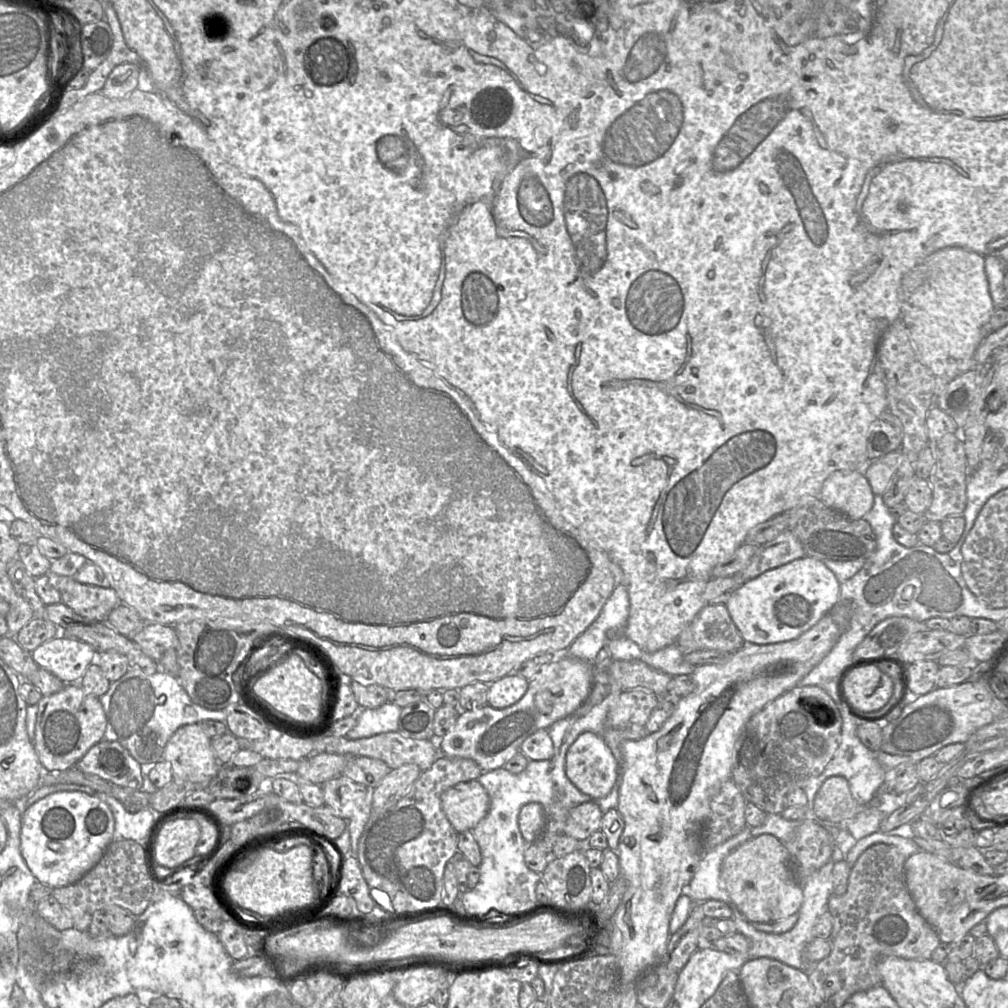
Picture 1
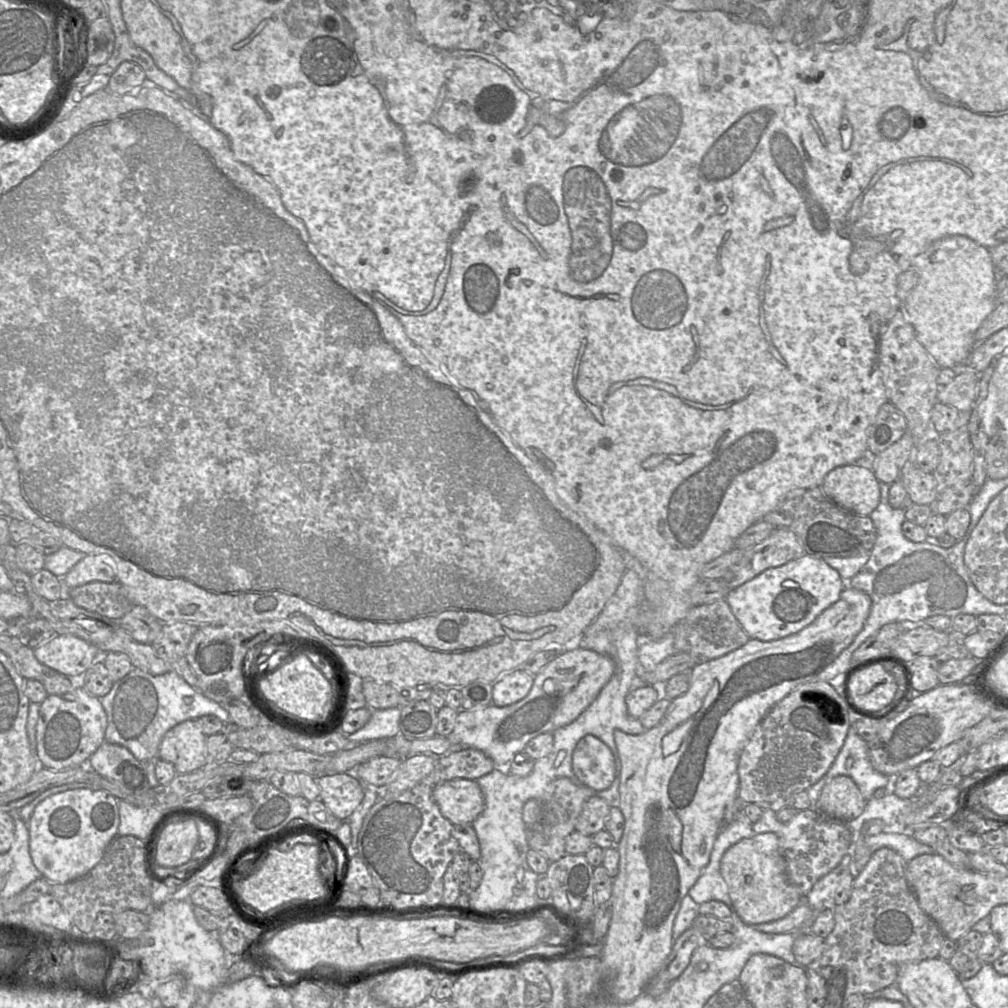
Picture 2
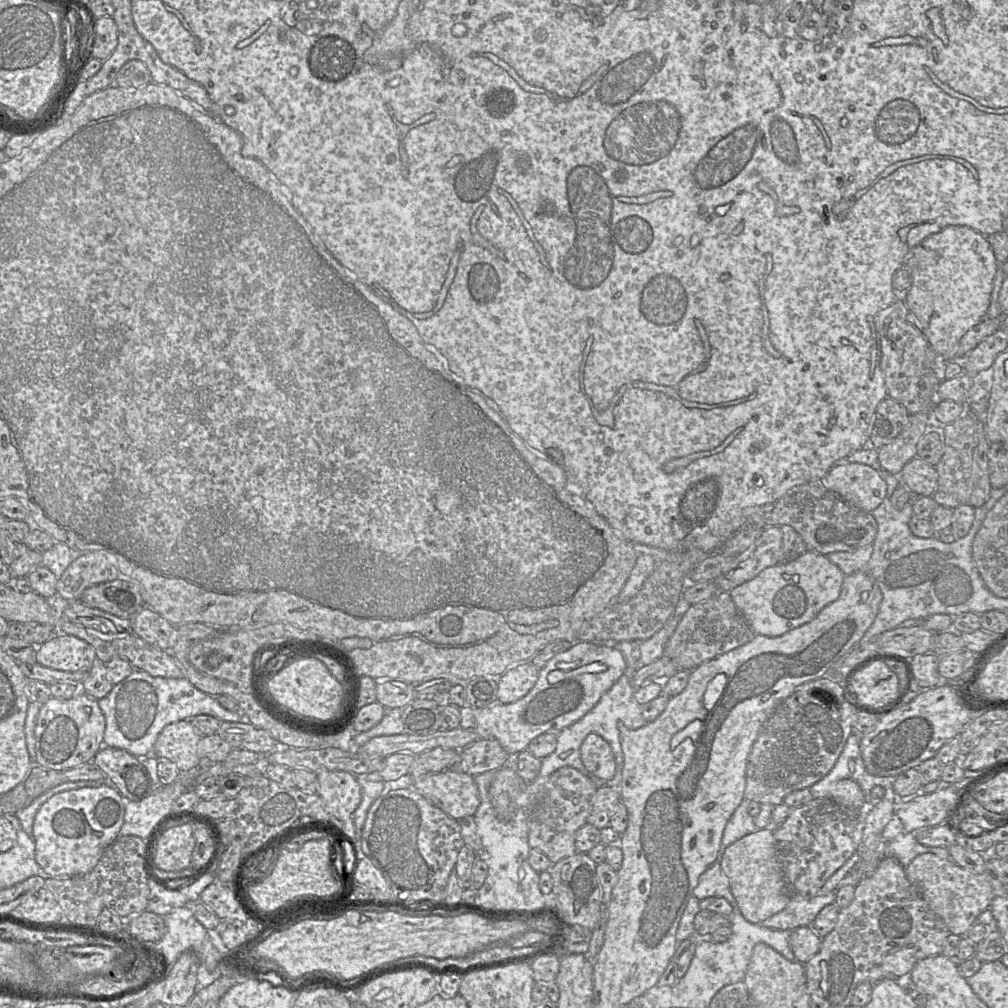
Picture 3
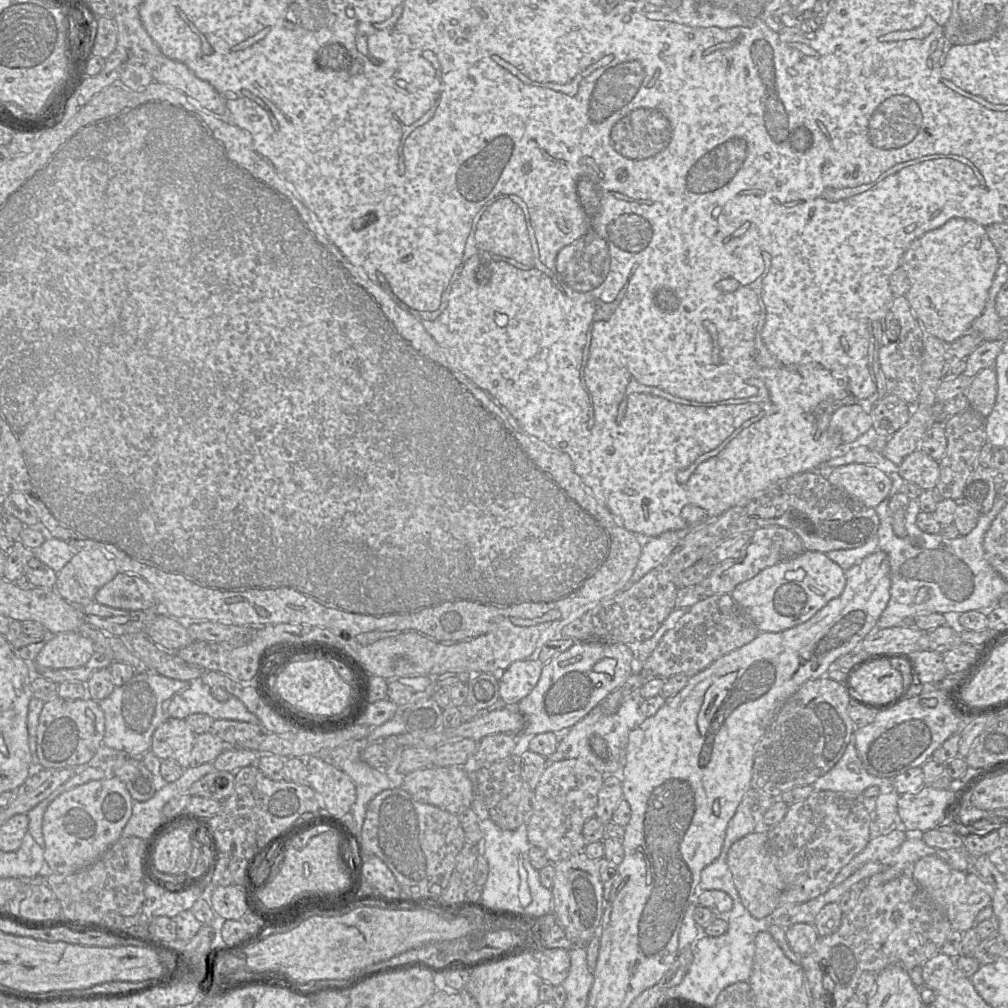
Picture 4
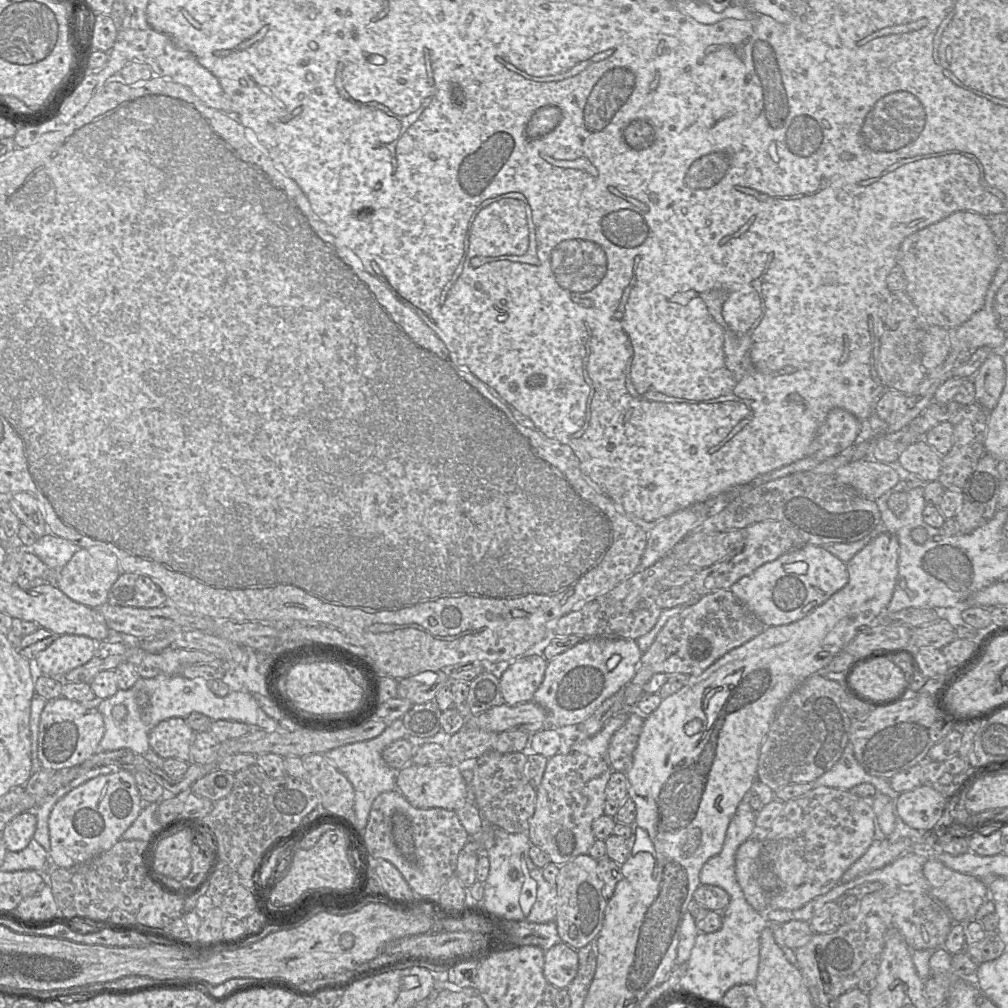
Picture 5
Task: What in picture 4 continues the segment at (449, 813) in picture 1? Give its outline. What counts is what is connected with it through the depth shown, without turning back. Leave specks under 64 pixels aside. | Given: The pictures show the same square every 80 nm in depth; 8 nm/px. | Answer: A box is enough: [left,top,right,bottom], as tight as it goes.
[402,766,474,815]

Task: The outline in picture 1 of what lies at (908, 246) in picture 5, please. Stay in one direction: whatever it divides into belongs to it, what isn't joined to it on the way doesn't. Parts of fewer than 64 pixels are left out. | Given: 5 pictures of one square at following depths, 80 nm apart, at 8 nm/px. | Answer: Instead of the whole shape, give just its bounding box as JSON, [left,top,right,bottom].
[901,246,994,380]

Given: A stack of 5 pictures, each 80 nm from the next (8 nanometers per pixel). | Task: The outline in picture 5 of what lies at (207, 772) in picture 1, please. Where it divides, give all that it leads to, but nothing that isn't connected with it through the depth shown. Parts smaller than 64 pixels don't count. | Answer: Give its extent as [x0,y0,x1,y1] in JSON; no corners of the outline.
[149,717,195,762]

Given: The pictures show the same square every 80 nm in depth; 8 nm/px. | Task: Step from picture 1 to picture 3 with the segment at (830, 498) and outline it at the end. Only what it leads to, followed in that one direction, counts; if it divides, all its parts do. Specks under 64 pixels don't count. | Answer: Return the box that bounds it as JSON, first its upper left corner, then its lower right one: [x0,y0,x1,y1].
[823,462,887,512]

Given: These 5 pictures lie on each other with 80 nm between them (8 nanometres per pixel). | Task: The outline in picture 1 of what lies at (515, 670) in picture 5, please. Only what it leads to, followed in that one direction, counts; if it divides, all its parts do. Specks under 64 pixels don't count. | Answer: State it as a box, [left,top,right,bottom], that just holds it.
[488,675,529,709]

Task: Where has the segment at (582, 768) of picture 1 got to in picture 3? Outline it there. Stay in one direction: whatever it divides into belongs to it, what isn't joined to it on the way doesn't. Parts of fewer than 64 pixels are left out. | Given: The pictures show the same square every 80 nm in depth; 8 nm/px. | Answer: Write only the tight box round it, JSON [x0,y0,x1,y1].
[580,733,616,780]

